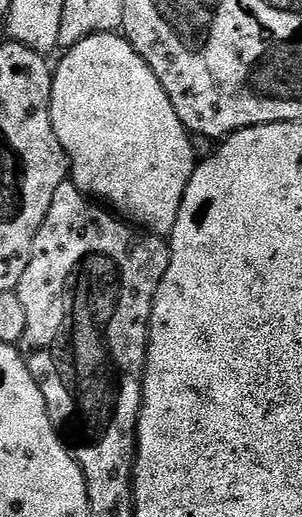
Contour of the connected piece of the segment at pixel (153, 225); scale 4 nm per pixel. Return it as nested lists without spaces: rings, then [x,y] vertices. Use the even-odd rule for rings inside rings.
[[[108,30],[86,37],[73,48],[67,49],[62,56],[64,57],[61,58],[60,65],[55,65],[52,74],[52,125],[54,134],[58,134],[58,142],[62,142],[64,153],[68,156],[71,183],[85,196],[95,198],[101,205],[111,209],[117,217],[123,218],[137,229],[161,238],[171,237],[174,222],[178,222],[178,210],[182,206],[186,186],[194,174],[198,161],[192,149],[192,136],[178,118],[166,90],[162,90],[162,82],[158,82],[154,70],[150,70],[148,63],[132,49],[132,45],[123,35],[113,34]]]

